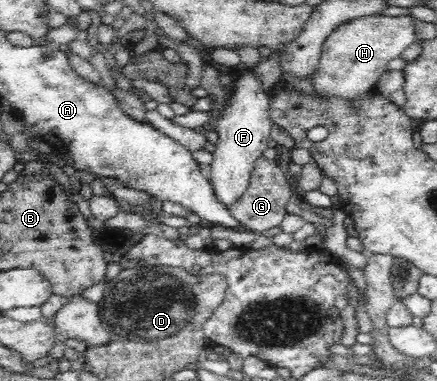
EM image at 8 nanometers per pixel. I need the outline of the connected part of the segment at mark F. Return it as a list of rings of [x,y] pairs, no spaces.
[[[251,70],[237,74],[237,82],[233,86],[233,100],[224,108],[221,117],[215,120],[216,132],[219,134],[208,176],[213,184],[213,193],[217,201],[230,209],[248,190],[253,166],[262,156],[270,139],[273,124],[270,121],[269,94],[264,90],[260,74]]]

